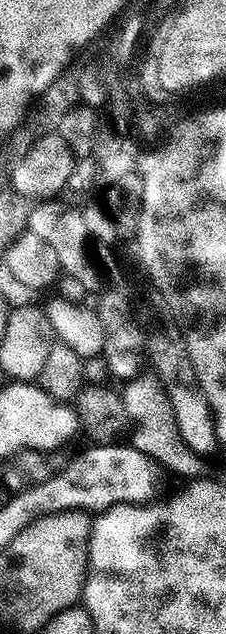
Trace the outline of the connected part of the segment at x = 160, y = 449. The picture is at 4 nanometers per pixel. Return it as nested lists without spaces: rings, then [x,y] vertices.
[[[140,373],[125,382],[122,389],[123,414],[129,424],[133,423],[131,446],[141,451],[147,459],[161,468],[169,467],[172,471],[188,471],[194,462],[193,456],[182,449],[176,423],[172,420],[172,410],[160,380],[151,373]]]

